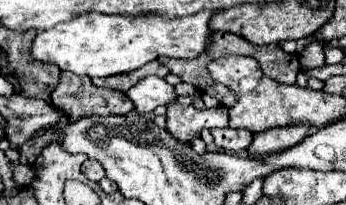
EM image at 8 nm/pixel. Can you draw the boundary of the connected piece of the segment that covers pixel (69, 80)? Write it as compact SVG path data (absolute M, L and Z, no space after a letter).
M68 71L60 73L60 81L52 91L52 103L72 113L72 121L84 115L126 115L134 109L126 93L96 87L90 79L78 85L78 75L70 75Z

